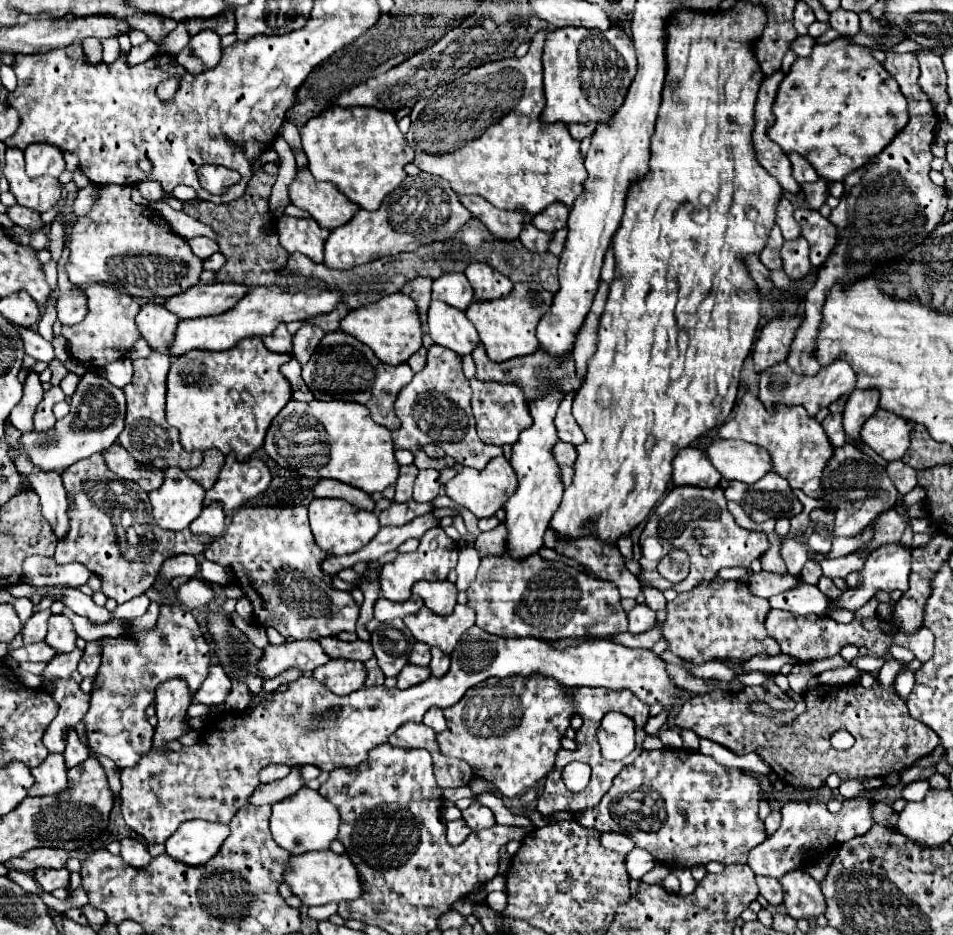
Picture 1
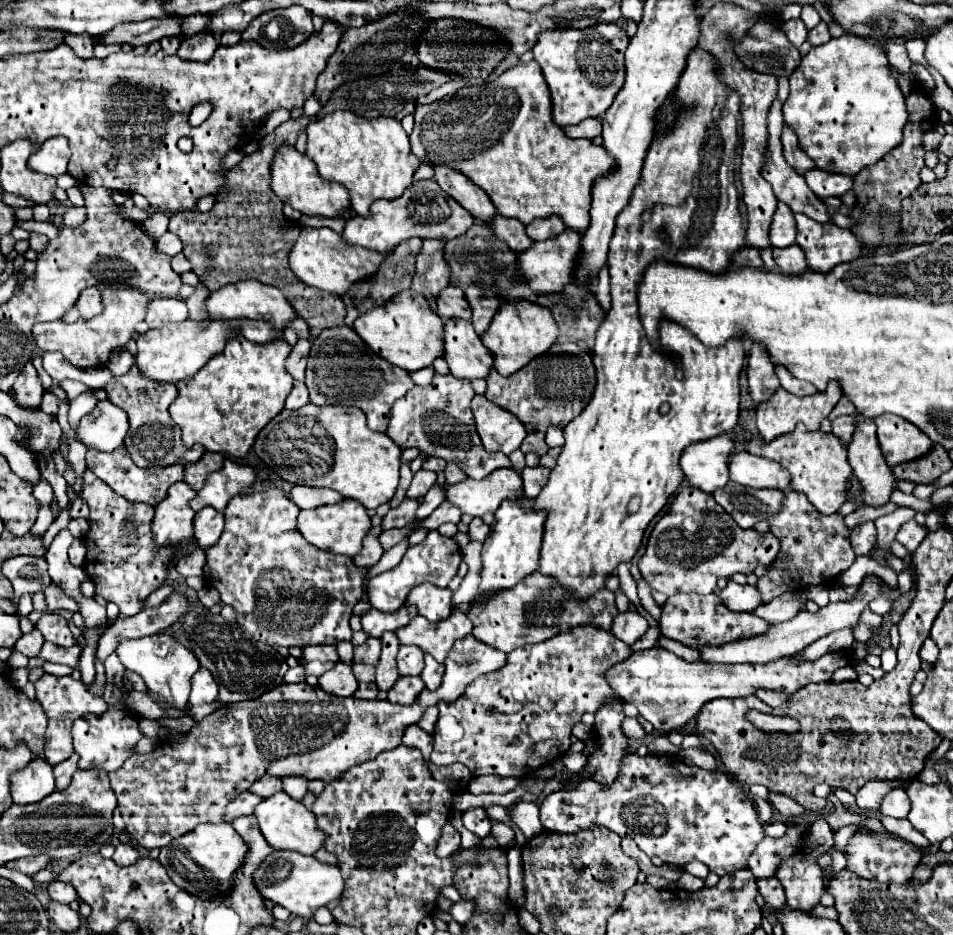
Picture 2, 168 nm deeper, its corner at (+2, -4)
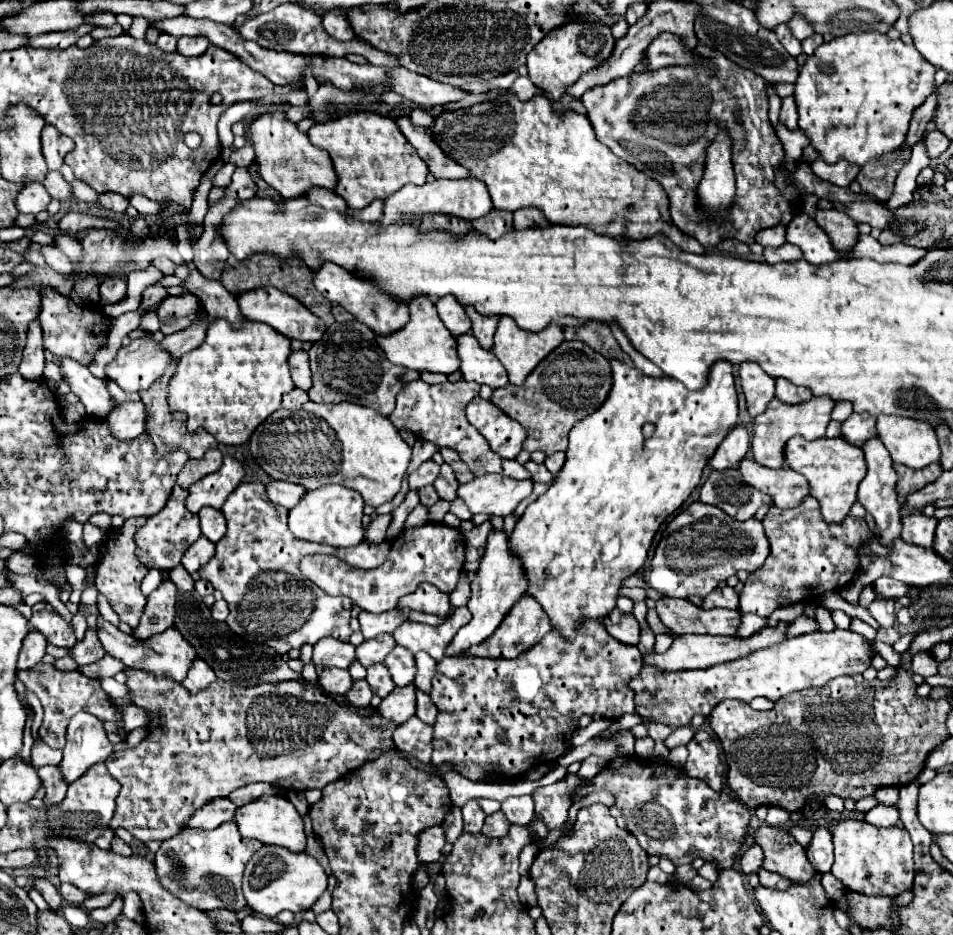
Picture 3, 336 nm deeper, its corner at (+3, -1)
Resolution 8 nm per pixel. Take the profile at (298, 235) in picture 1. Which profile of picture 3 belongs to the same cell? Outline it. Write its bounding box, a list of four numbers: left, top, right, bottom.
[314,262,410,336]

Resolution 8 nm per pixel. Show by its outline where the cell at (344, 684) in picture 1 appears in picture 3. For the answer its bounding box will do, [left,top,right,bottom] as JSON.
[318,668,352,694]

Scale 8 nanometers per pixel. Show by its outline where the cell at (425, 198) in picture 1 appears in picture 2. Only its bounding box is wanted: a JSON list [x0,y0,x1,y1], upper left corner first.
[341,179,475,253]

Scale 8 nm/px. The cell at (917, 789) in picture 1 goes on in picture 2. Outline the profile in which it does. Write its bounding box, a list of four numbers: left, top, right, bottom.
[879,789,911,817]

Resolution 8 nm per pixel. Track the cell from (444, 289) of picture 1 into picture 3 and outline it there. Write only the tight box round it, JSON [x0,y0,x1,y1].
[436,296,470,336]

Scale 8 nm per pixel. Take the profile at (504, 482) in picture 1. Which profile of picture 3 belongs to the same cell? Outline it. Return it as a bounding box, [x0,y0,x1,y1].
[458,476,532,516]

